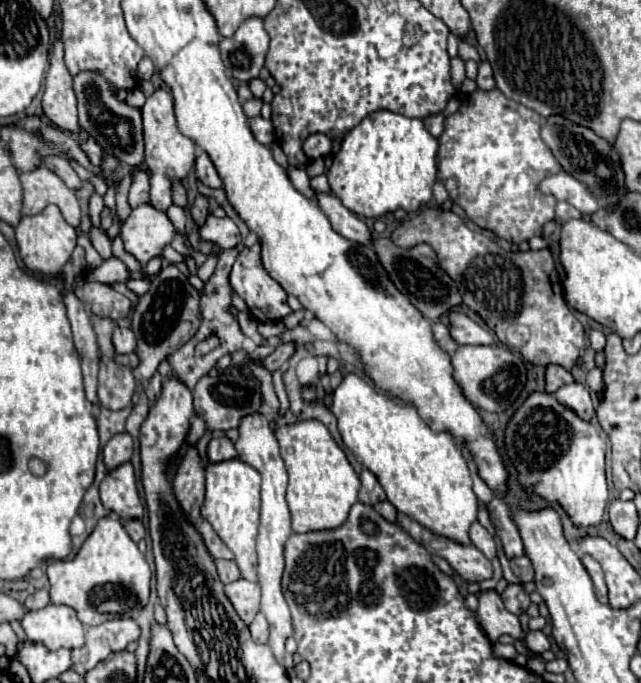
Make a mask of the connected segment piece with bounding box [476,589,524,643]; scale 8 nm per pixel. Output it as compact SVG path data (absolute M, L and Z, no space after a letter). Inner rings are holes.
M494 589L480 591L478 601L480 601L480 605L476 609L476 619L492 643L496 643L498 637L504 633L512 635L514 639L524 637L518 617L506 611L500 595Z

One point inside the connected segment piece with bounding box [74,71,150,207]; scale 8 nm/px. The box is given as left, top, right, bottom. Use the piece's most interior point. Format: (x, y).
(117, 127)

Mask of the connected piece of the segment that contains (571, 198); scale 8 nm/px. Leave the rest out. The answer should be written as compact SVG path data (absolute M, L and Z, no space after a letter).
M566 171L546 177L540 183L540 189L542 193L554 195L558 201L568 201L570 205L574 205L584 215L584 221L590 221L590 215L600 207L594 195L590 195L590 189Z

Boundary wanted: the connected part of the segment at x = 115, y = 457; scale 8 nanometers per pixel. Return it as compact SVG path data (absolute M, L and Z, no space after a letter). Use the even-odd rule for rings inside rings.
M128 433L114 435L102 449L102 459L108 471L130 461L130 457L132 457L132 437Z

